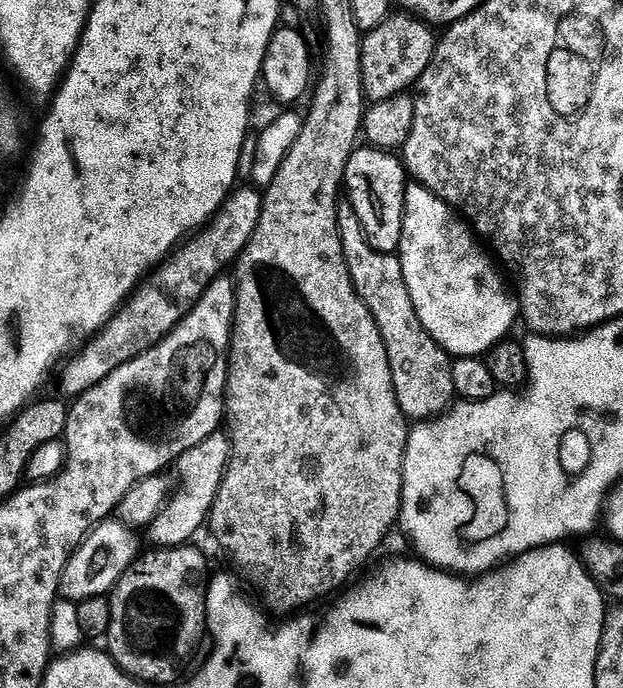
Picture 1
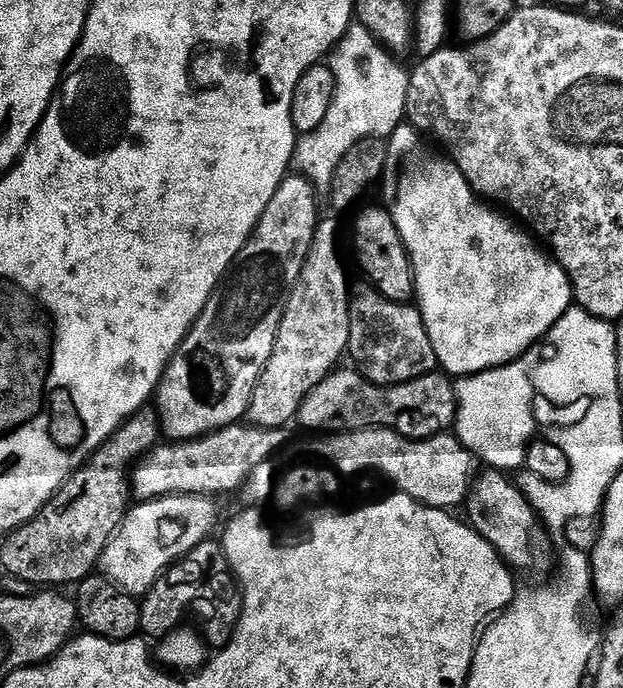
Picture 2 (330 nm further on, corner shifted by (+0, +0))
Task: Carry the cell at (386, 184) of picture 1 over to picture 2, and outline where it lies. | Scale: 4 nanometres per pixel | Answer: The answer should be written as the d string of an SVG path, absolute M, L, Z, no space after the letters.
M368 207L359 209L360 217L356 220L356 256L360 259L360 268L368 275L365 276L367 283L373 284L383 296L399 304L412 304L416 300L416 272L412 269L412 255L408 253L407 246L402 242L402 234L398 232L391 211L387 207Z

